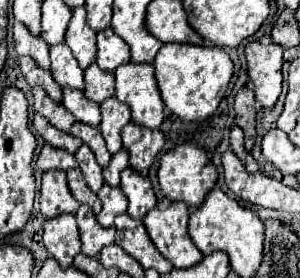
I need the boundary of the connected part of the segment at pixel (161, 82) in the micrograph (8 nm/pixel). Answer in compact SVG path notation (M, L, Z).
M166 43L154 59L156 81L162 93L166 107L178 115L182 121L204 121L220 105L226 87L232 79L232 59L220 47L202 47L202 45L182 45Z

